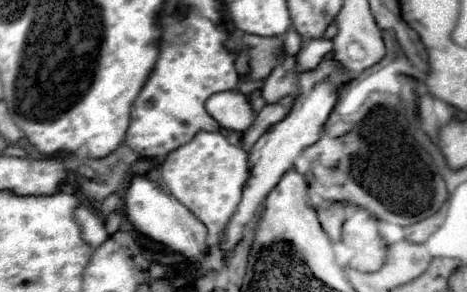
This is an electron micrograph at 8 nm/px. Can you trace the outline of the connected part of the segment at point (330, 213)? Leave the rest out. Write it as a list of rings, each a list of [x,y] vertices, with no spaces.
[[[331,203],[329,207],[321,207],[317,209],[317,217],[319,223],[323,227],[323,231],[333,239],[339,241],[341,239],[341,225],[345,221],[347,215],[347,207],[343,203]]]

